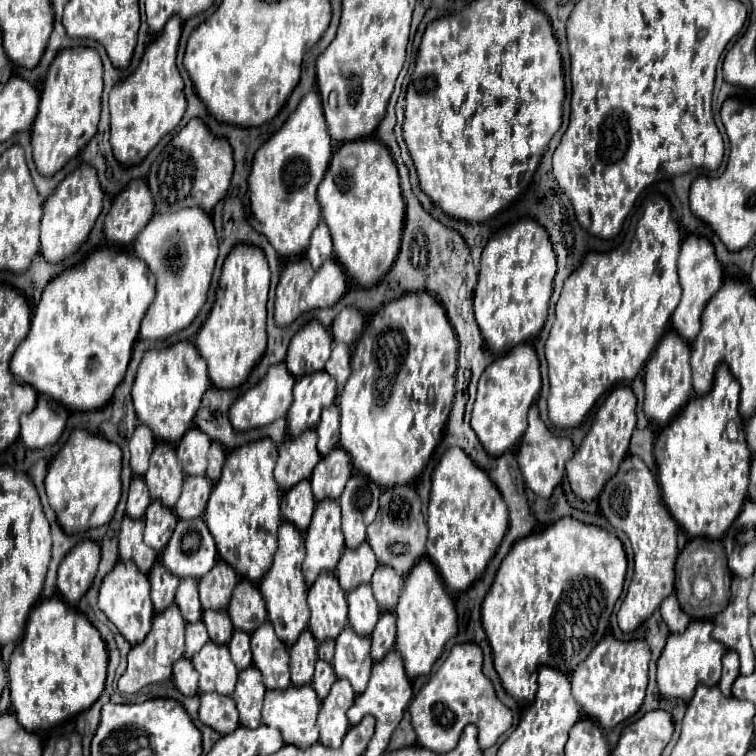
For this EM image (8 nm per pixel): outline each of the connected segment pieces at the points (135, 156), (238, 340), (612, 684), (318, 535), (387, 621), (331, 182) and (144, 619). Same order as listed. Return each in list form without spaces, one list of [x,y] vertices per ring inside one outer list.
[[[174,15],[174,19],[166,23],[162,35],[158,35],[158,39],[148,45],[134,75],[120,81],[110,93],[110,143],[114,157],[124,167],[142,163],[144,157],[156,147],[156,143],[180,123],[186,111],[184,83],[176,67],[180,27],[182,19]]]
[[[234,247],[230,259],[226,259],[220,285],[216,291],[216,303],[196,335],[196,347],[208,361],[208,377],[216,389],[232,389],[246,381],[254,365],[262,359],[266,351],[266,303],[270,289],[270,269],[266,267],[266,257],[256,247]]]
[[[606,635],[588,655],[586,663],[574,669],[572,695],[588,717],[598,721],[604,731],[610,731],[640,709],[648,685],[648,663],[650,649],[646,641],[624,643],[614,639],[612,635]]]
[[[336,501],[318,503],[310,529],[304,535],[306,559],[304,579],[312,585],[314,579],[324,571],[334,571],[344,549],[344,537],[340,531],[340,507]]]
[[[386,611],[380,615],[380,621],[370,637],[372,641],[372,649],[370,655],[374,661],[380,661],[386,653],[390,653],[394,649],[396,643],[396,615]]]
[[[376,139],[344,143],[318,187],[318,205],[332,235],[334,255],[350,281],[358,287],[380,283],[398,257],[406,211],[398,169],[388,147]]]
[[[120,561],[110,575],[100,585],[98,595],[98,607],[104,611],[104,615],[118,627],[118,631],[124,635],[124,639],[130,645],[138,645],[146,639],[152,619],[154,619],[154,607],[150,601],[150,583],[144,573],[138,571],[138,567],[132,561]]]

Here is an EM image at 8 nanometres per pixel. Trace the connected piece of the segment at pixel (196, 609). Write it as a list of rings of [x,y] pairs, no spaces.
[[[182,579],[176,591],[176,605],[180,607],[188,623],[198,623],[202,619],[202,607],[198,601],[198,583],[194,579]]]

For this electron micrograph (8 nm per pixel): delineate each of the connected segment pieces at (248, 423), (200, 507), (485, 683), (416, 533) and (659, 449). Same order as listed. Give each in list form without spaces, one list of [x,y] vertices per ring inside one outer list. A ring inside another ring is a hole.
[[[284,363],[272,365],[266,373],[266,377],[254,385],[248,393],[244,393],[242,397],[238,397],[232,407],[230,407],[230,421],[232,427],[236,431],[246,431],[246,429],[254,429],[254,427],[262,427],[268,425],[280,417],[286,415],[288,407],[290,407],[290,395],[292,395],[292,387],[294,387],[296,379],[290,375],[290,371],[286,371]]]
[[[186,477],[182,485],[182,495],[176,503],[176,515],[180,519],[196,519],[204,513],[212,483],[206,477]]]
[[[462,643],[450,651],[442,667],[418,691],[408,711],[412,717],[412,727],[418,735],[418,743],[436,755],[444,755],[454,749],[462,729],[468,723],[478,727],[480,749],[492,747],[498,737],[512,727],[512,711],[498,701],[492,681],[482,673],[482,649],[474,643]]]
[[[404,485],[404,487],[390,487],[380,495],[380,509],[376,519],[368,525],[368,543],[374,549],[378,563],[390,565],[396,569],[400,577],[404,577],[414,563],[418,563],[424,555],[428,537],[428,525],[420,511],[420,497],[418,493]]]
[[[722,365],[716,371],[712,391],[690,399],[690,403],[680,411],[678,419],[662,429],[654,445],[662,499],[672,517],[692,537],[700,535],[720,539],[738,517],[746,501],[752,455],[746,447],[744,425],[738,415],[738,395],[738,381],[730,375],[728,367]],[[730,419],[738,423],[736,441],[730,441],[726,435],[726,423]]]

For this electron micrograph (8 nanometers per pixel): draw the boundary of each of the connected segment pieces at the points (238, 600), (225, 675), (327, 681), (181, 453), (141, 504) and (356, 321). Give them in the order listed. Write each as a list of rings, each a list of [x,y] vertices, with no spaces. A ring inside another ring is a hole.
[[[242,579],[238,583],[228,605],[228,615],[234,627],[246,633],[254,633],[266,621],[266,603],[254,583],[250,583],[248,579]]]
[[[208,641],[192,659],[192,665],[200,673],[200,691],[202,693],[220,693],[232,695],[238,669],[230,659],[226,645],[216,645]]]
[[[318,659],[316,661],[316,673],[314,673],[314,679],[312,679],[312,687],[318,693],[318,699],[326,699],[328,697],[330,687],[332,687],[334,681],[336,681],[336,673],[334,673],[332,665]]]
[[[192,427],[182,437],[182,443],[178,443],[176,453],[186,475],[206,475],[210,443],[212,441],[206,437],[206,433],[198,431],[196,427]]]
[[[134,477],[130,483],[130,493],[128,493],[128,503],[126,503],[126,513],[132,519],[142,519],[146,509],[150,505],[150,495],[146,491],[146,483],[142,477]]]
[[[346,307],[338,313],[338,317],[332,323],[332,337],[336,343],[354,345],[362,335],[362,329],[364,329],[364,315],[354,307]]]

